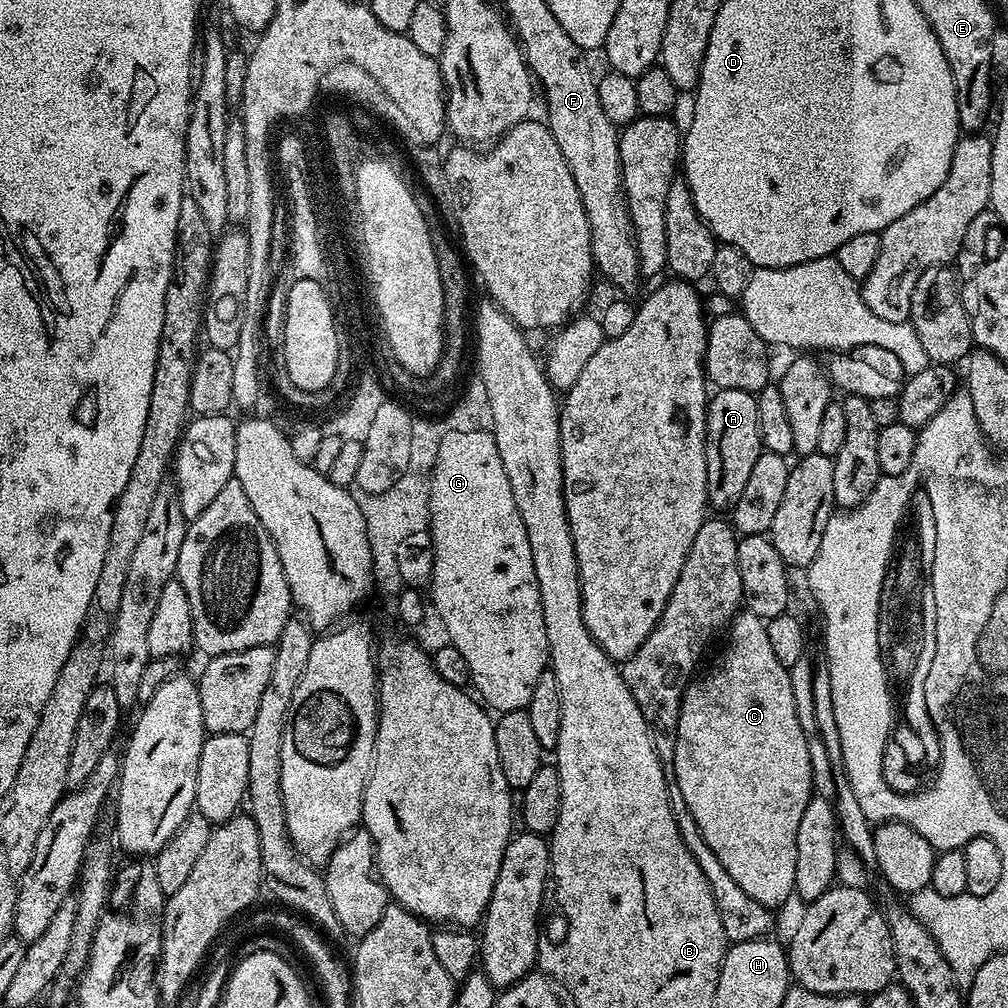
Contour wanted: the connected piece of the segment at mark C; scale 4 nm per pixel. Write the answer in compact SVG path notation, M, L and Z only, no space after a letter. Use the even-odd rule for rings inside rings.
M741 611L727 629L728 645L720 656L720 661L699 678L693 679L682 698L682 706L678 714L678 734L674 742L674 774L678 786L682 790L682 798L686 798L686 806L690 806L690 814L694 814L694 822L698 822L698 830L702 830L702 838L706 838L706 846L722 862L722 867L754 898L754 902L762 902L762 906L779 910L788 899L793 899L796 890L796 843L798 842L798 821L806 810L806 802L814 795L811 764L807 740L809 733L802 730L802 722L798 722L798 710L794 707L794 686L790 686L790 671L778 662L774 650L770 647L770 637L766 635L766 623L752 612Z

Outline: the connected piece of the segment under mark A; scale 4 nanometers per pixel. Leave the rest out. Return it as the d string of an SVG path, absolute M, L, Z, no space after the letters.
M721 388L711 393L706 414L706 486L713 509L731 510L742 495L762 445L758 426L758 402L744 389Z

